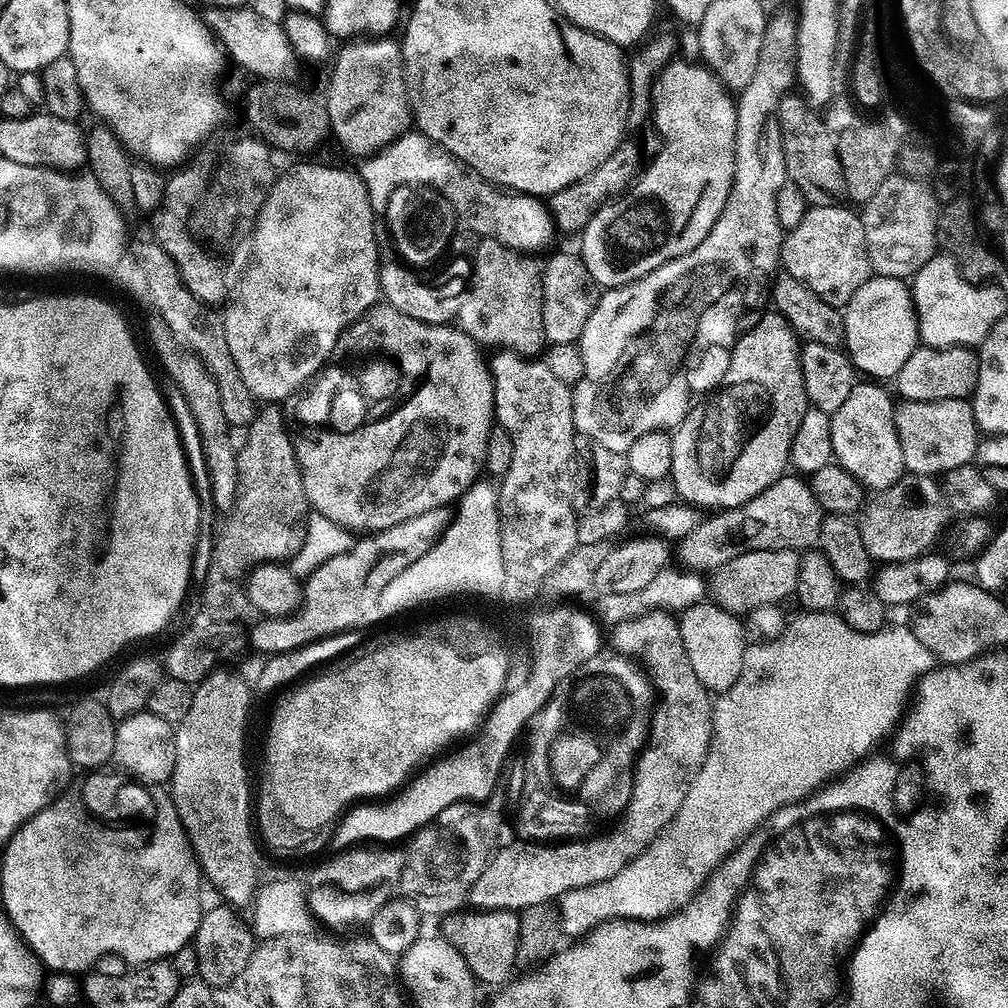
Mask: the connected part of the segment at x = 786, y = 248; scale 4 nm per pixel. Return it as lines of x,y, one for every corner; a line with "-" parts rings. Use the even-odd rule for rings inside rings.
848,206
809,207
798,226
787,229
780,242
780,264
789,276
798,278
822,302
843,310
854,298
858,286
862,286
873,275
867,258
866,238
863,237
861,213
851,212

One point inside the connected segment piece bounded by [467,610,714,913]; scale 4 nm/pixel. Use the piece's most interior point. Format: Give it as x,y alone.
527,873

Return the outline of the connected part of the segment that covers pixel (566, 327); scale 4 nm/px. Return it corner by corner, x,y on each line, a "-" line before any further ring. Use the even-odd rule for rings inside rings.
556,252
543,265
542,282
542,326
544,339
548,344
577,343
594,310
598,299
598,286
586,270
579,255
568,252

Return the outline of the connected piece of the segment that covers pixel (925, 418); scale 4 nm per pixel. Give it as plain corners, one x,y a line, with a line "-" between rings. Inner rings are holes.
901,399
895,405
892,417
898,442
902,442
904,466
911,475
936,478
975,461
982,433
976,426
974,410
968,400
914,402

